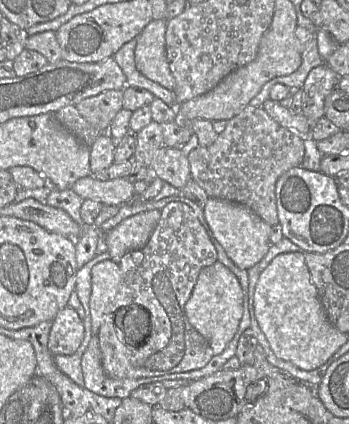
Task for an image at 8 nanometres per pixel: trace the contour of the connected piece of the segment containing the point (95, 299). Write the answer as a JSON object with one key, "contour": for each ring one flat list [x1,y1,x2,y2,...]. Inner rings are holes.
{"contour":[[104,260,91,270,90,311,92,336,98,335,105,315,113,303,121,284,122,274,119,264,113,260]]}

